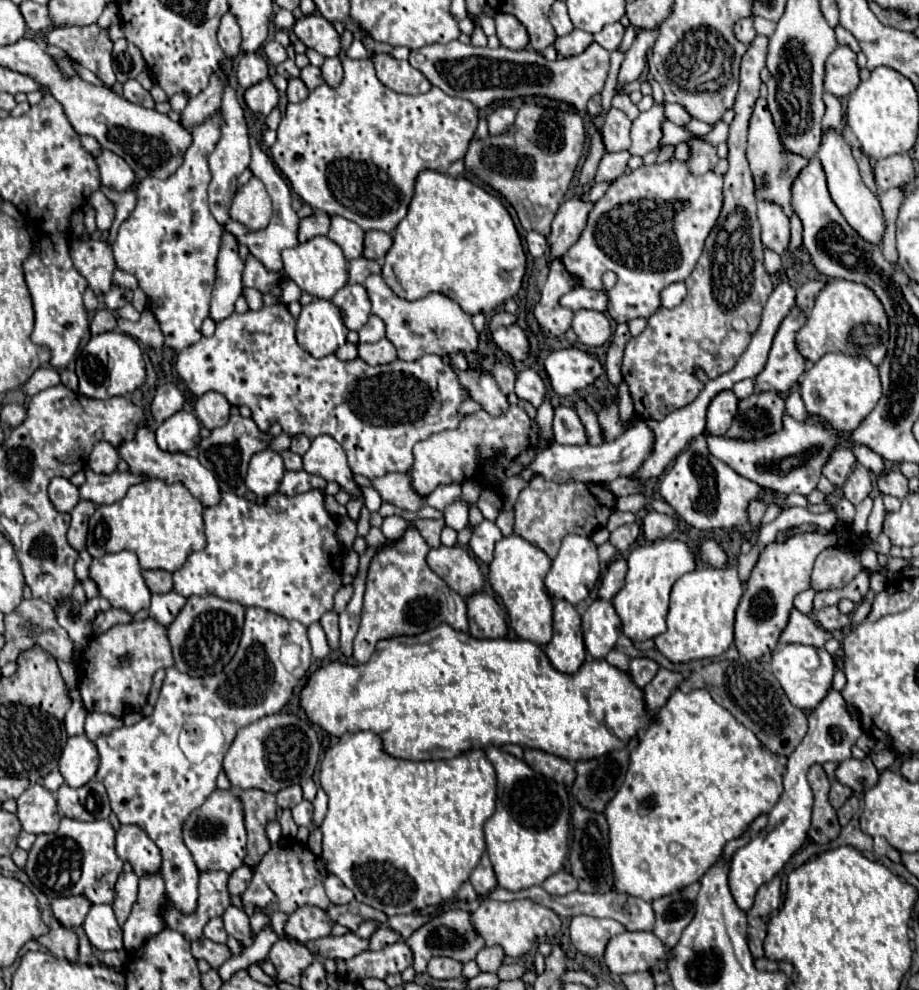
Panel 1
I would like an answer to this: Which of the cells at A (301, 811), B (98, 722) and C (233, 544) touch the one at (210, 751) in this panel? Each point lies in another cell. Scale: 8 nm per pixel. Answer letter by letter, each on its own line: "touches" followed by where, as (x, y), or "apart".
A: apart
B: touches (108, 734)
C: touches (277, 614)

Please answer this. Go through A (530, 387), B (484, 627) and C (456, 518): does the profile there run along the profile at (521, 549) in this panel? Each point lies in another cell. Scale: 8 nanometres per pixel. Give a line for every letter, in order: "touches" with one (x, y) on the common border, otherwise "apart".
A: apart
B: touches (504, 609)
C: apart

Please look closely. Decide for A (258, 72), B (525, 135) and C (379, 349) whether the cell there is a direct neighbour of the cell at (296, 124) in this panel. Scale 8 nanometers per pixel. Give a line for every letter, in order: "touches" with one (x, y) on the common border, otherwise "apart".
A: apart
B: touches (467, 147)
C: apart

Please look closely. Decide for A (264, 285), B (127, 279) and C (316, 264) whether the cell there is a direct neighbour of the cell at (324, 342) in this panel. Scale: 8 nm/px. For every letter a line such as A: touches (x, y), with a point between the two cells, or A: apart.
A: apart
B: apart
C: touches (322, 298)

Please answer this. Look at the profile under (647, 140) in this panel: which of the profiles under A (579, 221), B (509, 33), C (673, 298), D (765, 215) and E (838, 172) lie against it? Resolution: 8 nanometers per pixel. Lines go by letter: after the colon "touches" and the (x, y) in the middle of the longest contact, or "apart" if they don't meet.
A: apart
B: apart
C: apart
D: apart
E: apart

